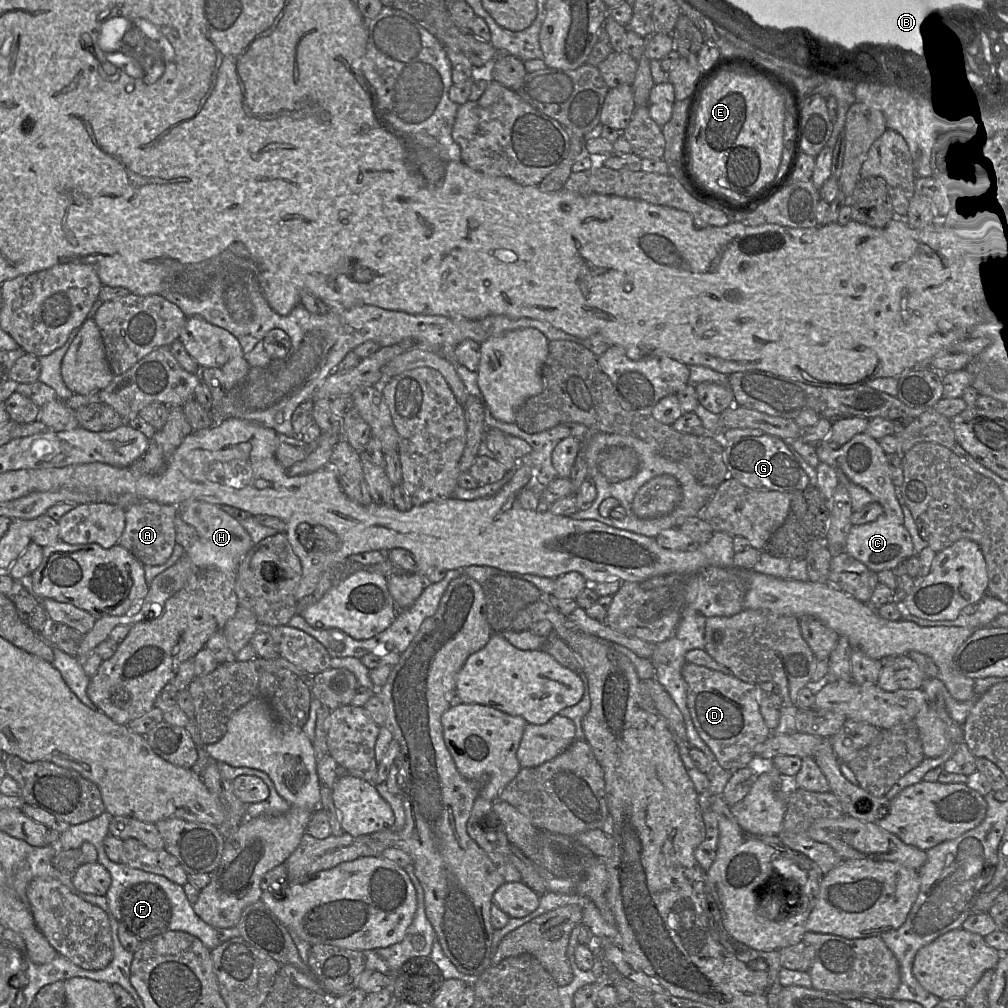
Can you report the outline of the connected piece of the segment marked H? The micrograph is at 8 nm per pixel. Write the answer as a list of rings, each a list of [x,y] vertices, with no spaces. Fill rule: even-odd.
[[[202,500],[185,501],[179,505],[178,514],[183,521],[194,527],[198,539],[179,559],[179,561],[158,574],[149,585],[148,594],[136,609],[130,614],[122,616],[106,616],[96,620],[93,628],[83,636],[77,660],[83,665],[89,655],[103,641],[109,638],[112,629],[118,625],[132,626],[144,620],[151,620],[161,616],[166,601],[181,590],[193,574],[198,574],[207,568],[217,568],[223,572],[237,571],[248,551],[254,546],[249,533],[242,524],[227,514],[216,504]]]

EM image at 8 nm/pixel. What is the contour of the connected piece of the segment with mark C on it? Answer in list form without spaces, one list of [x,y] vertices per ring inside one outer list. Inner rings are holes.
[[[886,514],[873,522],[853,526],[847,537],[845,551],[876,573],[892,571],[902,559],[915,555],[911,535],[905,525],[892,521]]]

